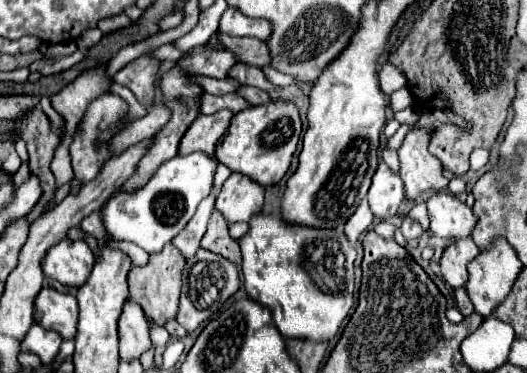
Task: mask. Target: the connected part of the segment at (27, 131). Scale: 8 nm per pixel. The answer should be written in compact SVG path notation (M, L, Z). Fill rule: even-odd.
M31 110L25 118L21 118L17 122L21 138L27 142L27 150L29 150L29 168L31 172L39 178L41 188L43 188L43 196L41 202L37 202L37 210L33 210L33 214L29 214L29 224L35 222L41 214L53 210L55 206L55 176L49 168L51 160L53 160L53 152L59 146L59 138L57 134L51 130L47 116L41 110Z

